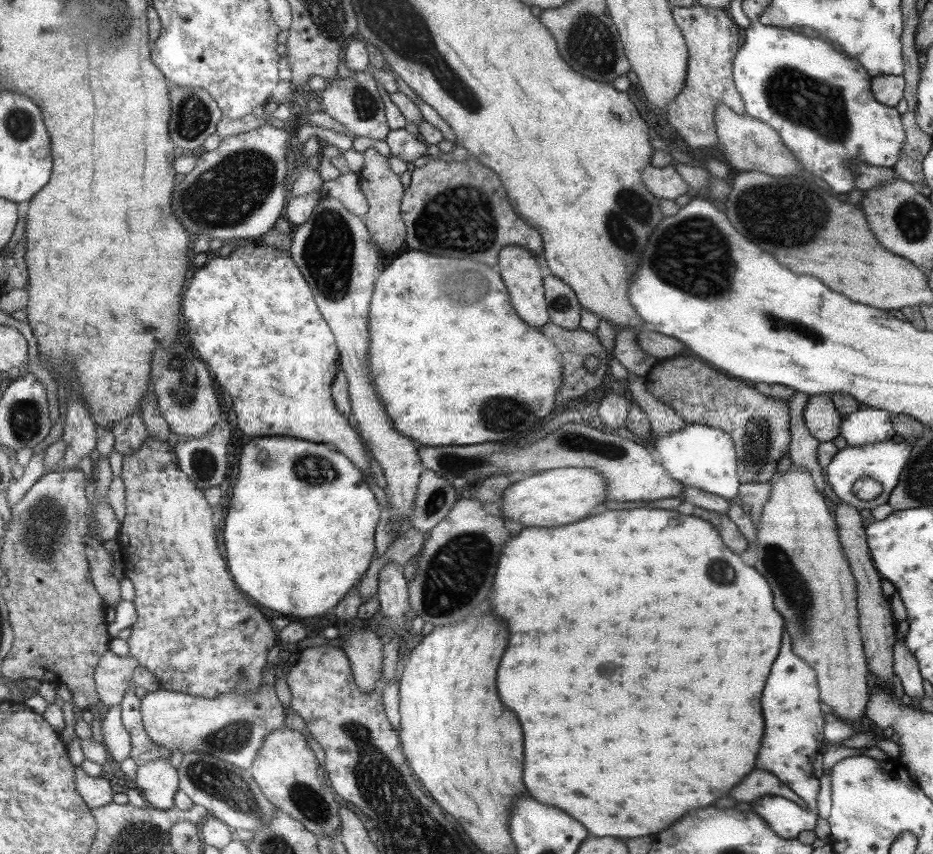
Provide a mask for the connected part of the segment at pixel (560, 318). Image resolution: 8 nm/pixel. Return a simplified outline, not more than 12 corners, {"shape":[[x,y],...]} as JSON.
{"shape":[[546,276],[550,320],[580,330],[581,304],[573,287]]}

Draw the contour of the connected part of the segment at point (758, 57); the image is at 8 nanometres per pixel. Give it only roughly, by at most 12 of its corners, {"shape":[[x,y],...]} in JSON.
{"shape":[[745,29],[733,80],[831,194],[894,168],[902,110],[826,38]]}

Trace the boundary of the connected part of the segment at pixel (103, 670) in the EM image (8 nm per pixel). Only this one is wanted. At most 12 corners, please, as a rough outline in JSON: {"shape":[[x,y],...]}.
{"shape":[[106,650],[96,688],[108,709],[123,704],[138,661]]}

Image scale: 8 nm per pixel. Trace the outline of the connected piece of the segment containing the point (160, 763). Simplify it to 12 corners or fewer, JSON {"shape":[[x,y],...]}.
{"shape":[[168,759],[138,767],[147,805],[174,808],[178,772]]}

